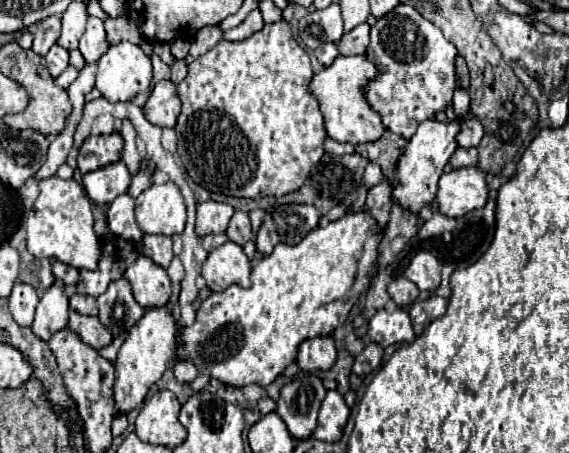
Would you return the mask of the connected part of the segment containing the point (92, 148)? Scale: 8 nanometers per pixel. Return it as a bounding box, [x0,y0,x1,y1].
[78,132,124,174]

